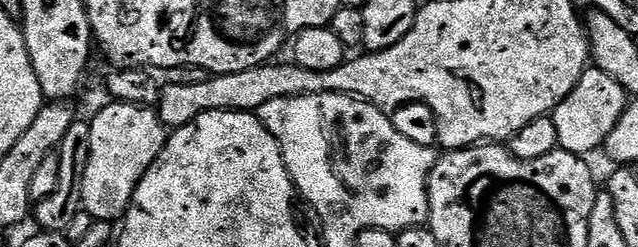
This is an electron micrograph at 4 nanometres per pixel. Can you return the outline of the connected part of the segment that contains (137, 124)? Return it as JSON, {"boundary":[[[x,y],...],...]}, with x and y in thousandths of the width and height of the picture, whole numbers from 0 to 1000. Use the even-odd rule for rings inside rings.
{"boundary":[[[172,413],[168,437],[160,437],[139,490],[144,575],[138,672],[129,709],[129,854],[136,858],[147,891],[171,891],[185,899],[196,879],[210,798],[210,773],[226,704],[248,648],[248,628],[257,607],[263,563],[263,522],[248,474],[246,449],[227,437],[218,421],[193,421]]]}

